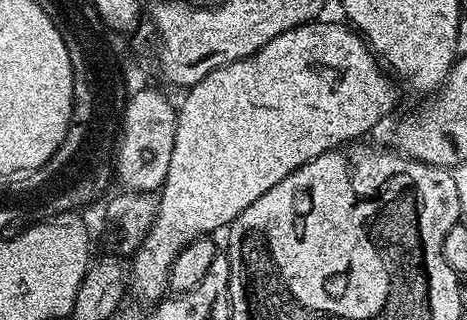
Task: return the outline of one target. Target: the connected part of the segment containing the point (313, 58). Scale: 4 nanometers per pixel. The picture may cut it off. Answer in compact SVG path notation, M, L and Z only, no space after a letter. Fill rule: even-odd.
M322 23L301 24L299 28L288 30L276 38L272 38L272 42L268 42L256 54L220 66L216 70L212 70L200 82L189 85L187 92L190 93L183 98L182 108L180 104L177 109L176 142L172 146L172 162L168 162L166 181L162 184L158 196L158 213L154 215L150 233L133 253L134 269L130 268L128 272L129 283L144 299L150 300L149 302L157 302L167 295L172 262L176 258L176 254L180 250L184 250L184 246L188 246L196 239L209 237L214 234L210 232L216 231L217 228L225 229L241 212L248 210L248 206L252 206L252 202L256 202L256 198L260 198L260 194L268 194L268 190L272 190L272 186L276 186L276 182L288 178L288 174L292 174L292 170L312 162L312 158L316 158L320 154L341 149L349 140L354 140L357 136L372 131L393 110L394 103L398 100L398 92L394 89L395 81L384 71L378 57L371 52L369 44L353 27L347 26L345 23L342 23L343 25Z

